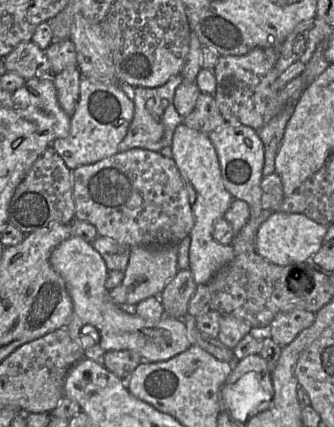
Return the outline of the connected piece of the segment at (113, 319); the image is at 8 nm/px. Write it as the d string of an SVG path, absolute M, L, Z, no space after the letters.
M75 236L62 241L50 254L50 264L65 281L67 290L73 303L72 318L65 328L70 337L79 344L83 350L90 347L100 347L104 351L131 350L138 353L143 362L166 361L186 351L191 347L186 324L183 319L165 316L158 321L143 319L136 314L129 314L116 305L110 298L105 281L109 270L91 243Z

